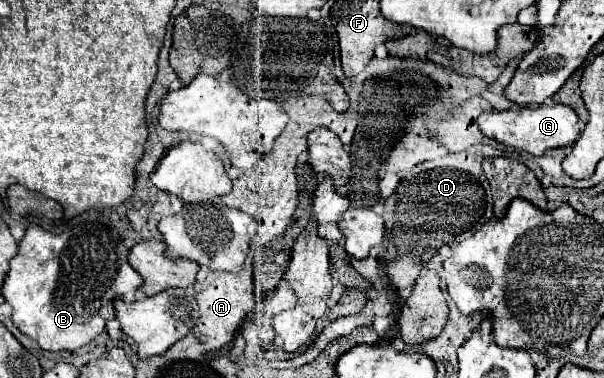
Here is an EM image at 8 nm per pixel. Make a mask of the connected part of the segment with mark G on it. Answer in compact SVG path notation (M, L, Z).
M560 103L538 107L512 107L508 111L488 111L478 117L478 125L486 137L492 137L498 143L510 145L514 149L528 151L532 155L542 155L548 149L572 145L580 135L578 115L572 107Z

